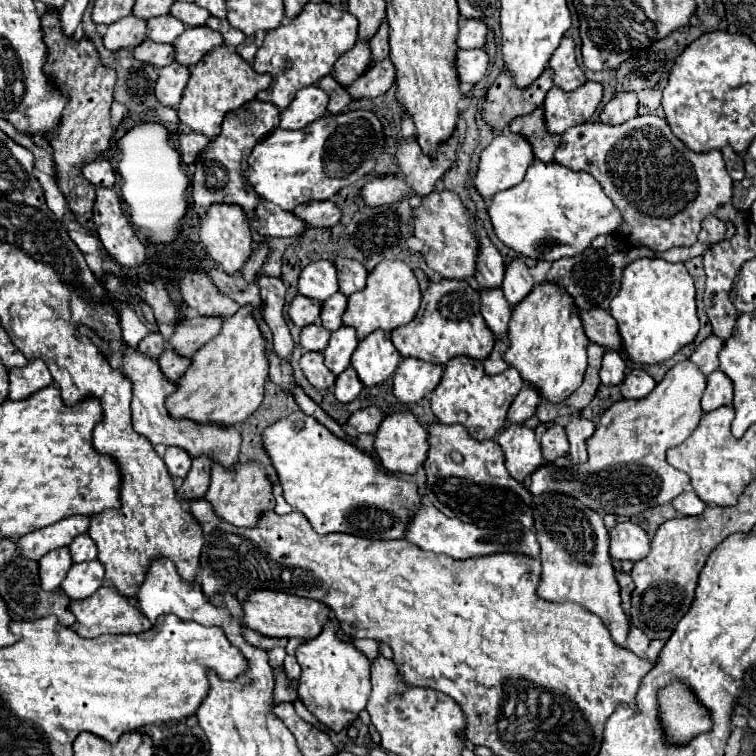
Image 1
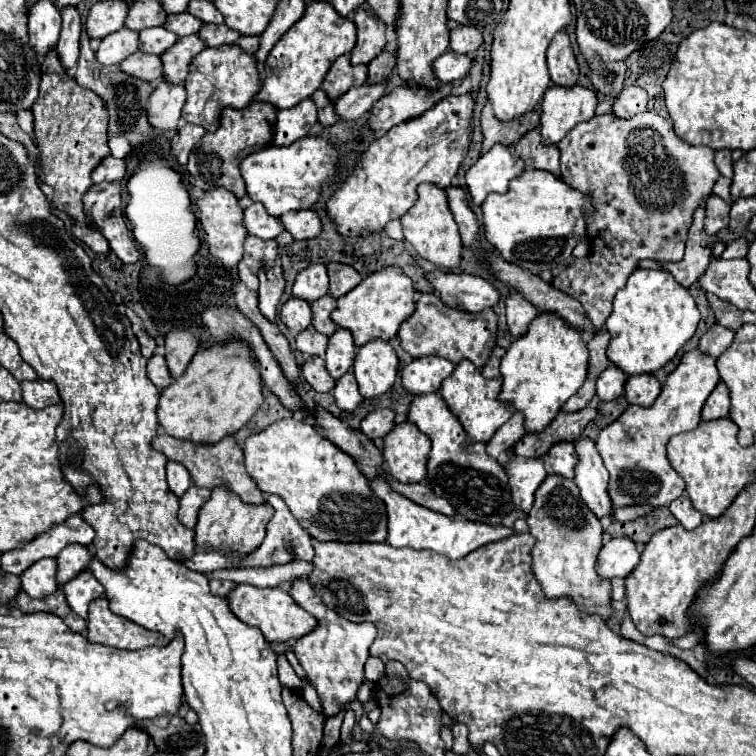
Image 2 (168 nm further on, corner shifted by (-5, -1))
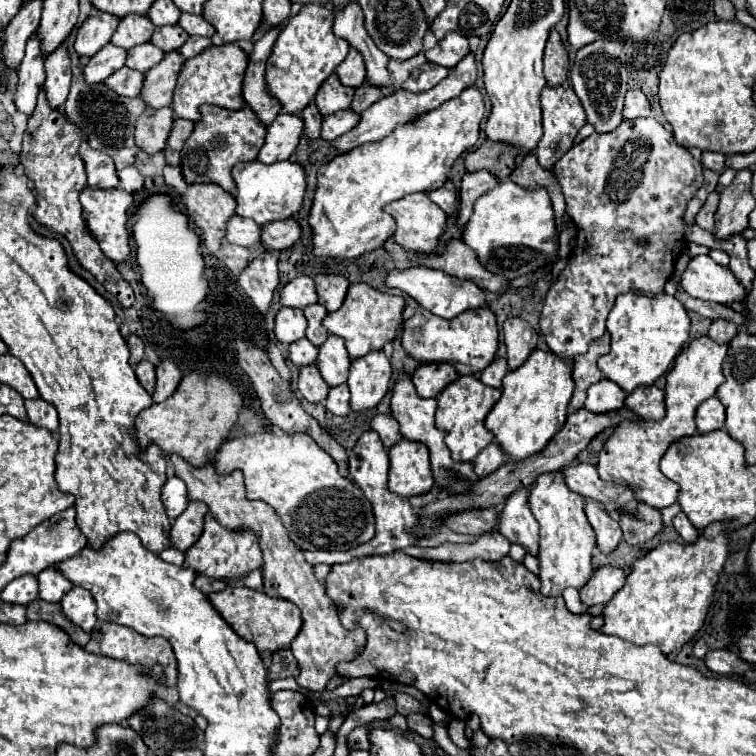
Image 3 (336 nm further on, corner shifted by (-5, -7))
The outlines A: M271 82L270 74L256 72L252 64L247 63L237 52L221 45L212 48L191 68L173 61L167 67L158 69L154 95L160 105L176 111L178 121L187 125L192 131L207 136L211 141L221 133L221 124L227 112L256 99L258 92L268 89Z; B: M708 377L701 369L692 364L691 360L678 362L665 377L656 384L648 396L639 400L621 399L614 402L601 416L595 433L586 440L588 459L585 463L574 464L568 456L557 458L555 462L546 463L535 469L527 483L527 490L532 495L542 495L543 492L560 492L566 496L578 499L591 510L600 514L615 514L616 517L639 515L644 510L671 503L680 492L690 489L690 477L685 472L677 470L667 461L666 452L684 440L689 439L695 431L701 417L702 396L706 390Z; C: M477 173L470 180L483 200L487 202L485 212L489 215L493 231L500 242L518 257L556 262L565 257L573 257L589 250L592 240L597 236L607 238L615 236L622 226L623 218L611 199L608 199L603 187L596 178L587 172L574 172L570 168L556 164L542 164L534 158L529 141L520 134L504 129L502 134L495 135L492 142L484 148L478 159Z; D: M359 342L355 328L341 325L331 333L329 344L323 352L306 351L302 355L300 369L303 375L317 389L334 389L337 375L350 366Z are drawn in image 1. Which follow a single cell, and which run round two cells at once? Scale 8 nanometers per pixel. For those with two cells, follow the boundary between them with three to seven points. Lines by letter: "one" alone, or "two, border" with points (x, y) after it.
A: two, border (188, 68), (188, 80), (175, 110)
B: one
C: two, border (535, 160), (527, 168), (520, 182), (497, 191), (487, 202)
D: two, border (322, 352), (324, 365), (335, 377)

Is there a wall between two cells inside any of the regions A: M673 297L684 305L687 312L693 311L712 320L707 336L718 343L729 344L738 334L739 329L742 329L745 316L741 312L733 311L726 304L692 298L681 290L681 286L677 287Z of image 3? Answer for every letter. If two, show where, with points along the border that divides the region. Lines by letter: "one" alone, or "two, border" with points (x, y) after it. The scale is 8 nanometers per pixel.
A: two, border (712, 320), (719, 317), (732, 319), (740, 328)

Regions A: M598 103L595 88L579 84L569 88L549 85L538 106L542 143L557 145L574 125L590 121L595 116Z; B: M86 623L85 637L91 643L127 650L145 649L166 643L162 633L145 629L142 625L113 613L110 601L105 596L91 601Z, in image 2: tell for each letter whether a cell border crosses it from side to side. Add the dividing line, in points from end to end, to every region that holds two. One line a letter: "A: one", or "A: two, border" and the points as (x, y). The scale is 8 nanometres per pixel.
A: one
B: one

